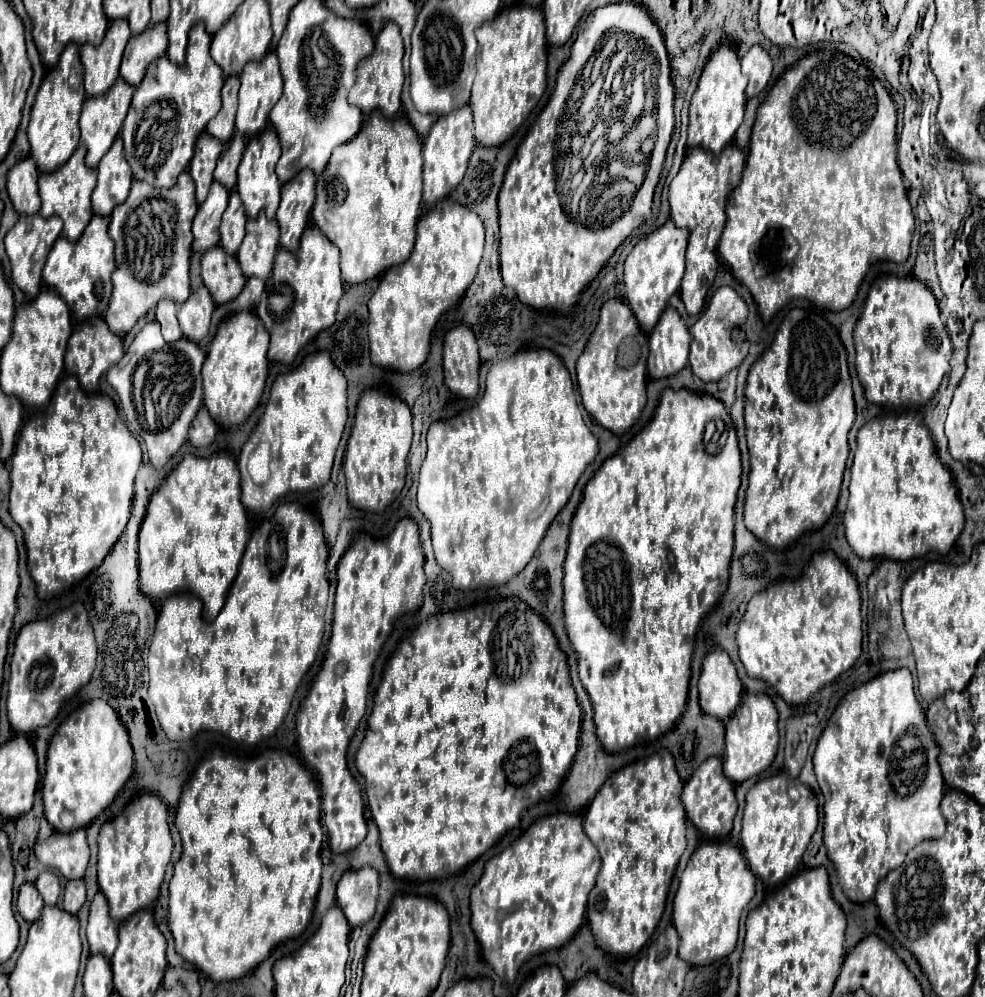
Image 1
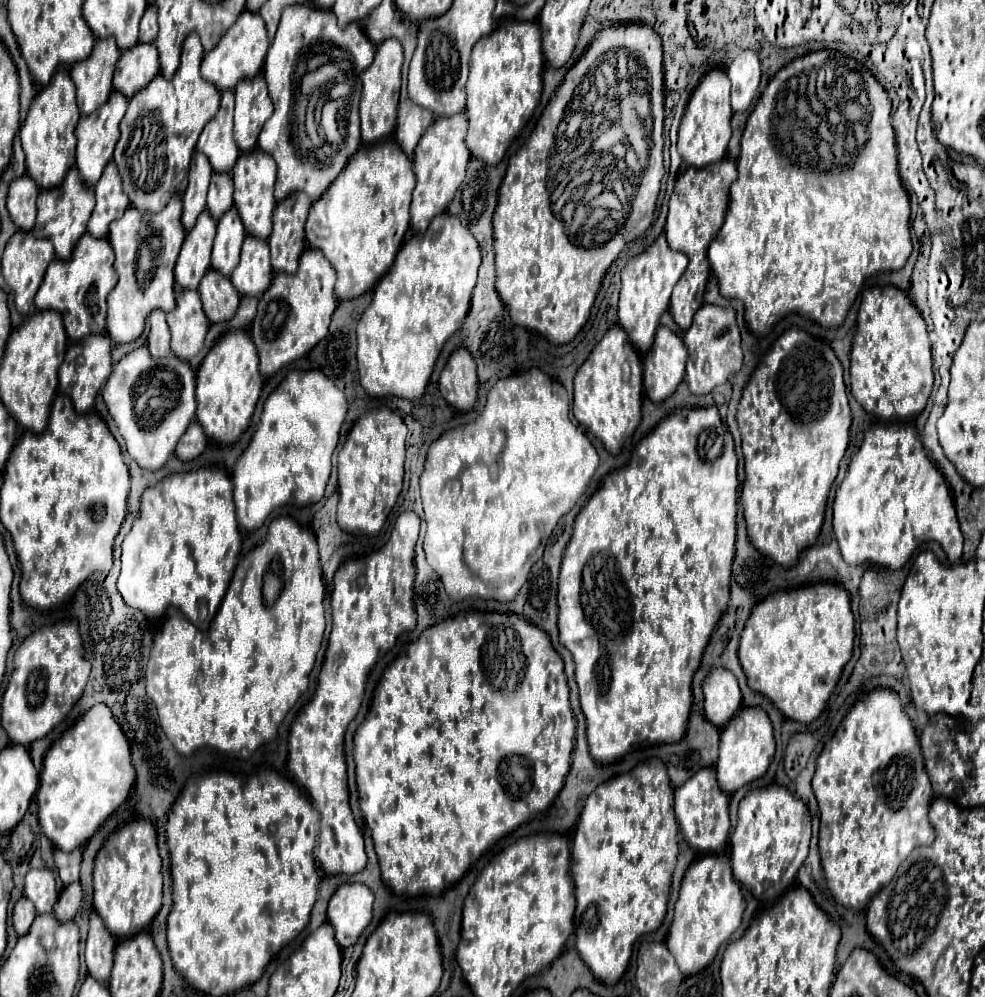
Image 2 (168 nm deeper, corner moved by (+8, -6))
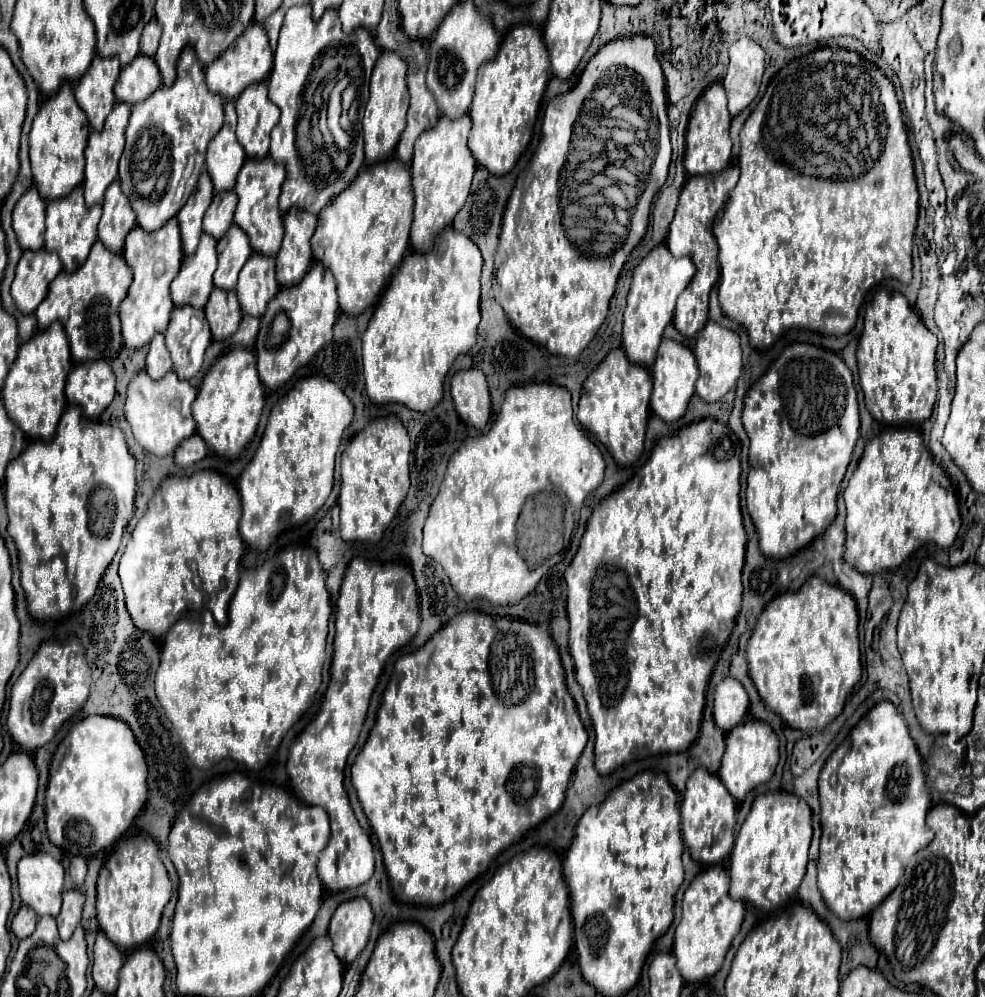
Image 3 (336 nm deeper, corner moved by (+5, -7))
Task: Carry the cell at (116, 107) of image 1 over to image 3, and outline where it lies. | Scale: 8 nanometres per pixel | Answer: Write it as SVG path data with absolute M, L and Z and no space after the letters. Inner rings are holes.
M116 103L114 111L110 113L110 119L106 119L106 127L102 131L92 131L86 147L86 177L84 177L84 199L86 207L92 207L94 203L102 203L104 193L112 181L118 179L118 161L124 149L124 131L130 117L130 105L128 103Z

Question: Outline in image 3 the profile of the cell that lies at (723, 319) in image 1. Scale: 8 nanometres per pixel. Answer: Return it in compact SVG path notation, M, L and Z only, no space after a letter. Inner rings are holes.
M708 321L706 327L696 337L694 355L698 359L698 369L700 369L700 377L698 377L698 383L696 383L696 393L706 403L714 403L714 401L722 399L736 385L738 375L742 371L742 349L740 349L738 333L718 325L714 321Z

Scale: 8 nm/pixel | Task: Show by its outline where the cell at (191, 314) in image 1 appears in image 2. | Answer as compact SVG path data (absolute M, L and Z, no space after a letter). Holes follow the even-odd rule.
M185 290L177 296L177 308L167 314L171 326L171 350L181 360L191 360L201 348L209 330L197 290Z

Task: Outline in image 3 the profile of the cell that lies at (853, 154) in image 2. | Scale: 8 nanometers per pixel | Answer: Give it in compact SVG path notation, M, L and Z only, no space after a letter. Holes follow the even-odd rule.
M818 49L810 55L804 55L796 61L790 61L786 67L782 67L772 81L766 87L764 97L756 105L756 109L746 119L742 131L740 131L740 181L732 189L730 199L724 207L724 211L718 213L714 223L714 235L718 239L720 247L720 307L728 319L738 321L748 329L750 343L764 351L774 345L774 341L784 335L788 329L808 329L822 335L846 335L854 323L860 305L864 303L864 297L868 289L886 279L894 277L902 283L910 283L912 279L912 237L916 229L918 219L918 187L914 177L914 161L912 151L908 145L908 131L902 119L900 103L896 99L896 91L892 81L870 61L860 57L858 53L844 51L844 49ZM822 77L830 83L828 89L822 89Z

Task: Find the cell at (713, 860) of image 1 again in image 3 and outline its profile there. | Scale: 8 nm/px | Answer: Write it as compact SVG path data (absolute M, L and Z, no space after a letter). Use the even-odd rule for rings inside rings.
M712 865L698 873L688 885L682 901L682 921L674 935L674 957L680 975L686 981L700 981L714 975L730 949L732 939L738 935L744 919L744 903L738 903L728 895L728 873L720 865Z

